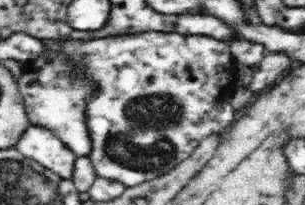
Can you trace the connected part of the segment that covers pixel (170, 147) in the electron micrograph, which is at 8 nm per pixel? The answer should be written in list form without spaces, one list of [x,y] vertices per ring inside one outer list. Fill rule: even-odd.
[[[147,31],[139,34],[130,35],[115,35],[108,37],[95,37],[94,39],[75,40],[69,37],[63,39],[60,44],[56,45],[55,58],[58,60],[58,65],[62,65],[65,69],[70,69],[70,74],[74,74],[74,78],[87,78],[94,83],[95,94],[87,96],[88,104],[85,105],[87,110],[87,129],[89,139],[91,139],[92,150],[89,154],[92,166],[94,167],[97,177],[107,178],[121,182],[125,187],[135,187],[143,182],[154,180],[159,176],[168,174],[182,160],[189,158],[199,144],[213,134],[222,134],[235,122],[235,110],[230,105],[230,96],[233,91],[233,83],[235,80],[237,61],[233,58],[229,44],[224,41],[215,39],[215,37],[207,35],[183,35],[177,32],[159,32]]]

